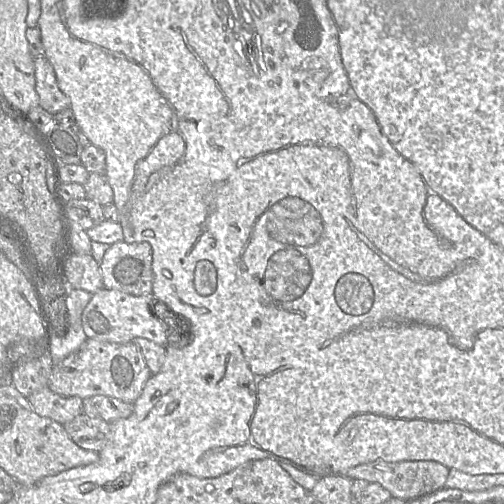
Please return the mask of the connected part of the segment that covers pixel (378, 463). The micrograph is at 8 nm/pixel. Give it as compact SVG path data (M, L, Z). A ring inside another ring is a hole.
M375 460L370 463L352 467L342 475L352 480L362 479L369 483L378 483L390 492L393 497L410 501L443 489L448 474L449 468L436 461L386 462L383 460Z

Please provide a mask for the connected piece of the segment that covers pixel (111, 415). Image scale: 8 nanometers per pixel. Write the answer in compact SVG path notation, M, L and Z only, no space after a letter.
M97 395L83 399L83 413L100 418L108 423L128 418L133 412L133 404L120 399Z

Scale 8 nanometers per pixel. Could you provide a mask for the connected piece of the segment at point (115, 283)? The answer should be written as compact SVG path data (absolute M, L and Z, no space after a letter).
M116 242L99 264L104 287L139 296L152 294L152 247L147 242Z

